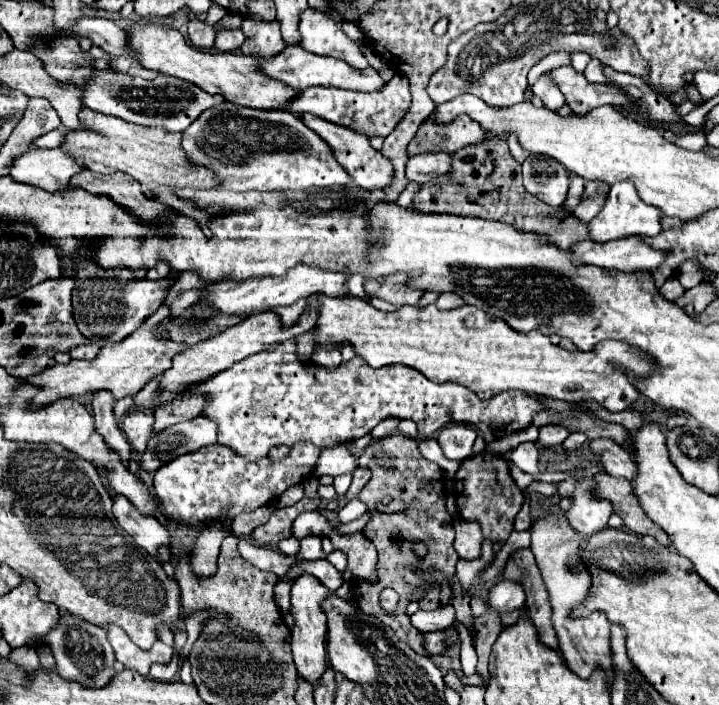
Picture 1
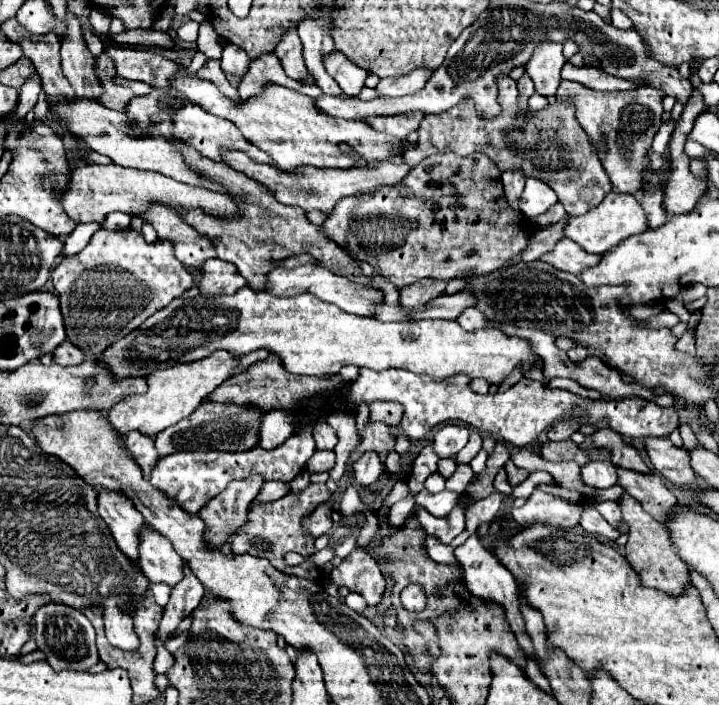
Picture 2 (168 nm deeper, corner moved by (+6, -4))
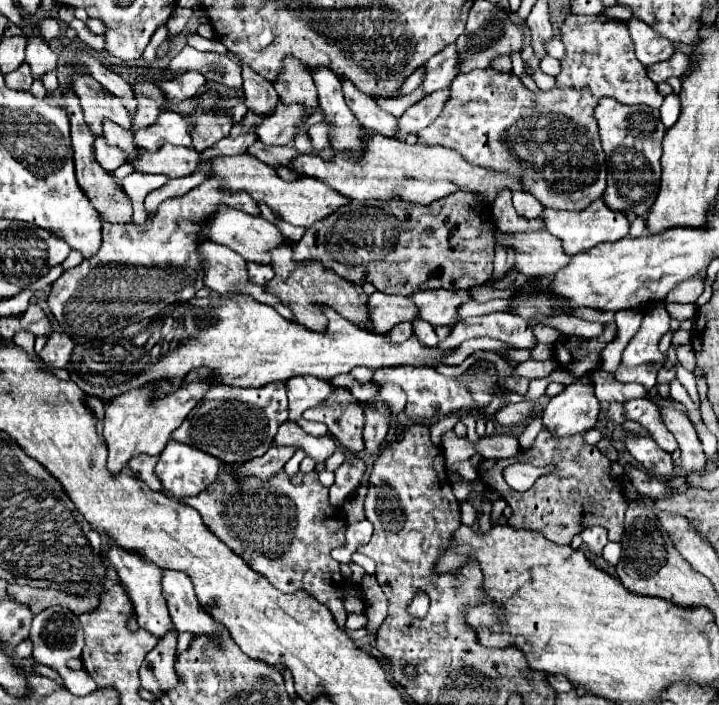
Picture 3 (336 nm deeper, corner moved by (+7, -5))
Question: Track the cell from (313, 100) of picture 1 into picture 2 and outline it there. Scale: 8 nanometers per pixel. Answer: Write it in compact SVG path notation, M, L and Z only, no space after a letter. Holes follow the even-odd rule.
M413 112L413 114L401 114L401 116L387 116L387 118L377 118L377 120L365 120L379 132L391 134L391 136L401 136L407 138L411 132L415 132L423 120L423 112Z

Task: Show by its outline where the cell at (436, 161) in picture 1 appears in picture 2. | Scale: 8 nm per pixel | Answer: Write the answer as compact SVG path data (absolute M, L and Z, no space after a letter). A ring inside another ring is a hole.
M225 150L223 152L223 164L235 168L237 172L253 178L261 186L269 188L269 192L281 202L289 206L299 206L305 212L309 210L321 210L329 214L335 204L345 196L355 196L357 192L369 192L381 184L397 184L397 180L405 178L405 172L409 172L409 166L403 160L393 162L379 162L377 166L363 166L363 168L351 168L351 170L321 170L321 168L301 168L299 172L277 172L269 164L259 164L251 160L245 152L239 150Z

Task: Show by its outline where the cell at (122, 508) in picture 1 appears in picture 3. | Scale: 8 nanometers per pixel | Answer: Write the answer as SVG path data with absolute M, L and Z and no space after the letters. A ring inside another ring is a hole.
M162 569L162 593L178 631L190 631L194 637L218 631L218 623L200 607L192 581L184 571Z

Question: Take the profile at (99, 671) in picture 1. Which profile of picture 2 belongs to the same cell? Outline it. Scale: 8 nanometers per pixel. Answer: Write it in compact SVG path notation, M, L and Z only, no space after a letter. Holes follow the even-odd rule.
M49 602L33 614L33 622L33 640L37 642L37 650L41 650L47 656L47 662L53 670L87 670L89 666L99 662L95 648L95 630L83 616L83 612L63 604Z

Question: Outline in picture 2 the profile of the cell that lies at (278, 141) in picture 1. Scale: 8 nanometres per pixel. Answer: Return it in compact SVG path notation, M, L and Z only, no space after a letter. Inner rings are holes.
M185 102L175 114L173 114L173 130L171 130L171 136L175 140L181 140L181 142L187 142L191 144L201 156L205 158L211 158L211 160L217 160L221 162L221 150L223 148L229 148L229 150L243 150L247 152L251 158L255 158L255 152L259 152L249 140L245 140L239 132L239 128L235 124L229 124L229 120L221 120L209 112L205 112L201 106L193 104L193 102Z

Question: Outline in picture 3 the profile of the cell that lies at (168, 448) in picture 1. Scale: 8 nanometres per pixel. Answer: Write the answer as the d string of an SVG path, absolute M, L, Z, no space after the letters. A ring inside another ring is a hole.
M270 383L256 389L236 389L232 385L216 385L188 413L184 423L172 433L174 441L196 447L228 463L244 463L264 455L282 421L288 419L288 399L284 383Z

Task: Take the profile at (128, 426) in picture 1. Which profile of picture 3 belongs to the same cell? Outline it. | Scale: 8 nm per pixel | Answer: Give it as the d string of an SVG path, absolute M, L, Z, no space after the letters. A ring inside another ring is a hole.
M140 453L140 457L132 457L132 461L128 461L130 469L154 491L162 491L158 477L154 475L154 465L156 465L158 457L148 457L146 453Z

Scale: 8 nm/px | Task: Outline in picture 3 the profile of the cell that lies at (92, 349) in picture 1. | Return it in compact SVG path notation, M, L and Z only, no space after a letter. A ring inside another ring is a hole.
M54 331L48 337L48 343L44 345L40 357L44 363L48 363L52 367L66 367L70 363L72 351L74 351L74 341L66 333Z

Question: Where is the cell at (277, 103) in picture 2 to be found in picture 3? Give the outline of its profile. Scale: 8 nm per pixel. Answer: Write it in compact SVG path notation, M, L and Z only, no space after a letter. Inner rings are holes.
M312 125L308 131L312 153L302 153L292 159L292 167L308 177L316 177L334 191L342 193L354 201L366 199L394 199L400 197L404 201L428 205L436 199L442 199L458 189L474 191L484 197L486 203L492 203L496 193L504 187L520 189L520 179L504 173L490 173L482 167L470 165L462 159L460 153L444 147L428 147L428 145L408 145L398 137L384 137L380 133L368 133L364 129L364 141L368 141L368 153L364 153L364 161L348 161L348 157L340 157L334 153L334 159L324 161L320 151L332 149L332 141L328 141L328 125Z

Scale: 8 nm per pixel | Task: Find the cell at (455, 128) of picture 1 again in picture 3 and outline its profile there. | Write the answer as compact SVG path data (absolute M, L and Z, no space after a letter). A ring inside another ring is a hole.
M570 15L566 21L564 21L564 27L562 27L562 43L566 45L566 59L562 61L562 73L556 77L556 89L552 91L538 91L536 95L530 93L514 73L500 73L496 69L474 69L470 73L464 73L460 77L456 77L456 81L452 81L450 85L450 99L446 101L440 117L428 125L426 129L422 129L418 133L418 141L420 143L426 143L426 145L442 145L446 149L454 149L458 151L466 161L472 161L472 165L484 165L484 169L496 169L496 173L516 173L516 177L522 177L524 181L524 191L532 193L544 207L550 207L550 209L562 209L562 211L580 211L580 209L586 209L592 201L600 199L604 195L604 189L606 189L606 159L604 159L604 151L600 147L600 135L598 135L598 125L596 125L596 119L592 117L592 109L596 107L596 103L602 99L602 97L612 97L620 103L628 103L628 105L638 105L638 103L644 103L644 105L650 105L650 107L660 107L664 97L656 91L656 85L654 81L650 81L650 77L646 75L646 67L636 59L634 55L634 43L630 39L630 33L626 29L624 23L620 21L608 21L608 23L602 23L598 21L596 17L586 17L586 15Z

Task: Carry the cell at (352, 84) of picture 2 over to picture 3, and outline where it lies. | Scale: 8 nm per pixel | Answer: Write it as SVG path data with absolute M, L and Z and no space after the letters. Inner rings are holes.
M340 77L340 81L342 81L346 105L352 109L352 113L356 115L360 125L364 125L372 133L382 133L382 135L388 135L388 137L398 135L398 123L396 123L394 115L382 111L374 103L372 97L368 97L366 93L360 93L356 89L356 85L352 85L352 81L348 81L346 77Z

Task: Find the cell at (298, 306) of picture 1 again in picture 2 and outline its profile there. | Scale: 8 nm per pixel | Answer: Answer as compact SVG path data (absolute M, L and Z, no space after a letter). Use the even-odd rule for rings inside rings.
M241 288L239 292L227 296L179 296L169 302L163 310L155 312L147 318L135 332L111 344L97 360L107 364L107 370L115 378L129 376L149 376L157 368L167 368L173 364L187 364L217 350L227 350L231 356L239 358L253 350L267 350L269 354L279 356L283 368L291 374L299 376L317 376L329 378L339 374L339 370L347 364L371 370L387 370L387 368L403 368L415 374L429 374L433 378L449 378L455 374L469 374L471 378L485 378L491 384L501 384L519 364L523 364L523 374L527 374L537 356L529 348L529 342L507 338L503 332L489 328L485 332L465 332L457 322L449 320L411 320L411 322L381 322L381 320L361 320L361 316L349 316L341 312L335 304L325 304L317 300L313 294L299 294L291 298L279 298L269 292L253 292L251 288Z

